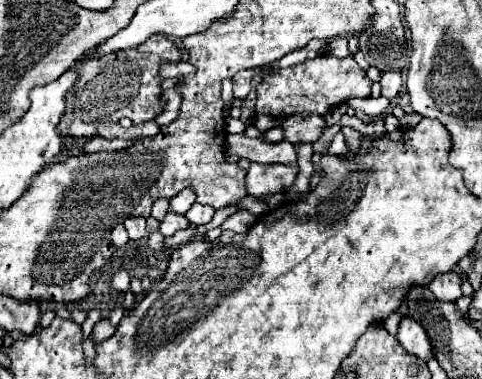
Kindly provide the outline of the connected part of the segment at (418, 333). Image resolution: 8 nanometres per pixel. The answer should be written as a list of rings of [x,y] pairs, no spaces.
[[[405,317],[401,321],[399,331],[397,331],[397,339],[407,353],[411,353],[423,361],[433,359],[433,345],[431,345],[427,333],[423,331],[423,327],[415,319]]]

